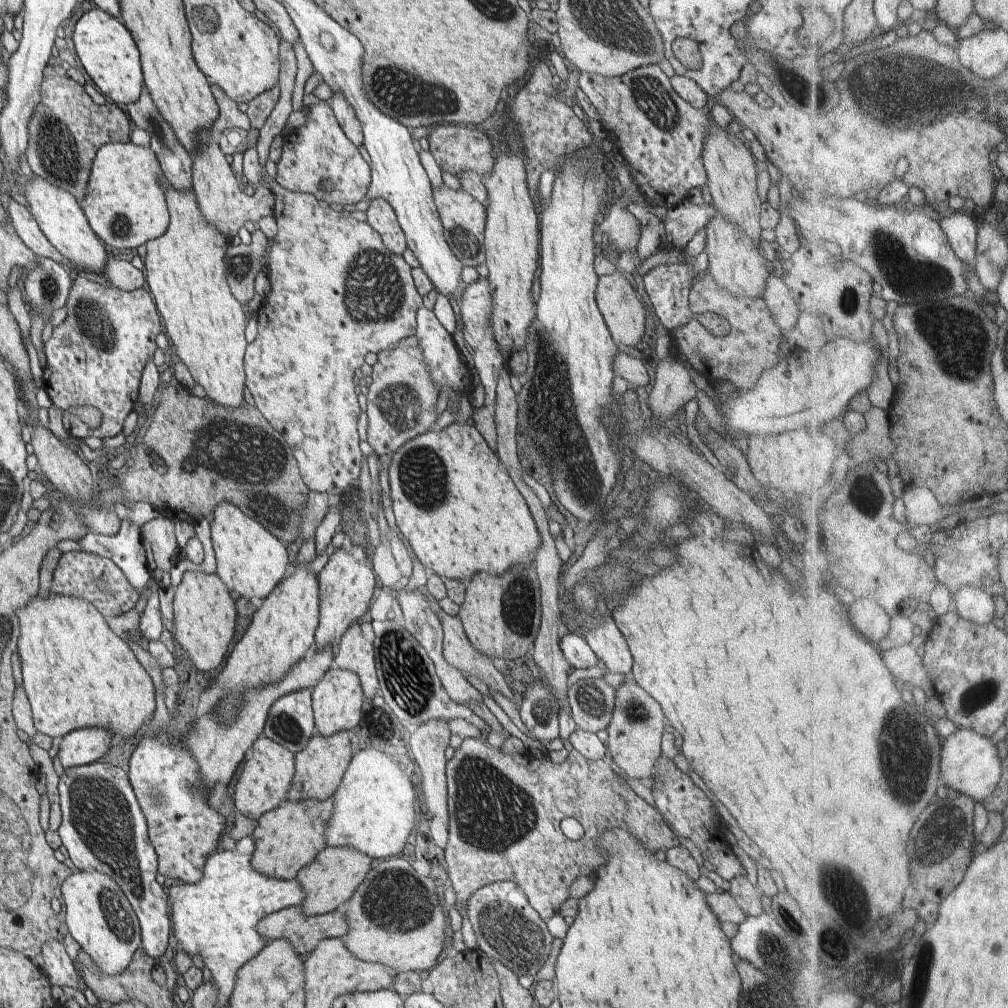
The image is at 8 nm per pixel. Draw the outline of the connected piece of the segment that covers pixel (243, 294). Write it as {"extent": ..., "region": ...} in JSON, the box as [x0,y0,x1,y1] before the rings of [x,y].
{"extent":[224,229,269,306],"region":[[[260,229],[252,233],[251,238],[249,245],[230,245],[224,257],[230,290],[243,306],[247,306],[254,296],[256,275],[266,272],[262,258],[269,240]]]}

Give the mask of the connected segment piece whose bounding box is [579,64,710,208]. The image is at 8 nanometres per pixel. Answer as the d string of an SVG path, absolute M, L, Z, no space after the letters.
M658 64L631 70L619 77L606 78L597 74L582 72L579 78L580 88L588 96L602 118L602 126L612 130L624 154L625 165L631 180L650 206L677 207L685 202L692 188L702 188L707 184L707 172L703 163L703 142L709 131L706 111L694 108L684 102L672 86L671 79L660 69Z

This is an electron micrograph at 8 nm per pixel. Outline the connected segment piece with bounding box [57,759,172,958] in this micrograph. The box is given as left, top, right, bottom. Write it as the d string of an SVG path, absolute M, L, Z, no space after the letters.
M111 759L78 765L64 769L64 774L59 776L58 790L61 825L57 831L64 848L68 850L72 864L80 871L94 869L112 877L123 890L125 897L130 901L139 918L141 946L146 954L154 958L169 953L167 946L170 942L172 922L170 922L166 905L168 904L167 892L164 892L164 882L157 869L157 856L147 833L147 820L134 794L127 773Z

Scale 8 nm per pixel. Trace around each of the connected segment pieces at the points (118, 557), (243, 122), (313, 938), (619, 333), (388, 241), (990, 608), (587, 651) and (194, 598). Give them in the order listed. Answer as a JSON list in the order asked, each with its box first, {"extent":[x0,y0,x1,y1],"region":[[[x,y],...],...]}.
[{"extent":[79,520,151,596],"region":[[[121,520],[121,527],[113,537],[90,532],[79,544],[87,553],[112,559],[139,592],[139,596],[147,588],[146,582],[151,574],[141,543],[141,528],[132,520]]]},{"extent":[210,84,251,137],"region":[[[210,84],[210,88],[219,106],[218,118],[210,128],[212,132],[219,137],[225,130],[231,128],[249,131],[251,129],[250,119],[246,113],[240,111],[238,103],[227,97],[227,94],[218,85]]]},{"extent":[257,905,349,955],"region":[[[298,905],[265,916],[258,923],[257,929],[263,937],[267,938],[267,942],[268,940],[273,941],[274,939],[285,938],[291,942],[291,945],[299,955],[308,955],[318,946],[321,940],[332,937],[344,938],[349,930],[348,924],[347,916],[344,914],[342,908],[323,915],[305,915],[303,908]]]},{"extent":[595,271,646,347],"region":[[[619,271],[599,277],[595,299],[608,330],[617,345],[626,344],[626,346],[636,347],[644,336],[646,309],[644,309],[645,305],[642,303],[641,298],[638,297],[637,291],[632,288],[632,285]]]},{"extent":[366,198,407,255],"region":[[[373,198],[366,214],[367,222],[380,234],[386,248],[394,254],[402,255],[407,249],[407,240],[390,203],[384,198]]]},{"extent":[955,585,998,625],"region":[[[966,585],[965,589],[960,589],[956,594],[955,608],[967,619],[979,625],[993,623],[996,620],[998,605],[996,596],[990,594],[987,590]]]},{"extent":[559,627,600,669],"region":[[[563,627],[563,629],[561,629],[559,645],[560,650],[562,650],[564,654],[564,658],[568,661],[568,664],[575,669],[590,668],[590,666],[600,664],[590,645],[578,632]]]},{"extent":[171,571,237,670],"region":[[[186,571],[182,581],[174,588],[173,598],[174,628],[171,629],[180,652],[186,652],[198,670],[214,670],[218,668],[230,648],[230,640],[234,638],[234,620],[237,617],[237,608],[230,596],[230,589],[222,582],[217,572],[206,574],[198,571]]]}]

